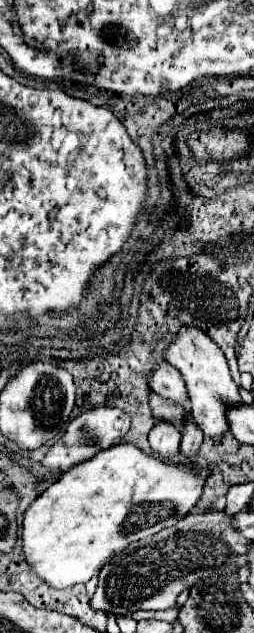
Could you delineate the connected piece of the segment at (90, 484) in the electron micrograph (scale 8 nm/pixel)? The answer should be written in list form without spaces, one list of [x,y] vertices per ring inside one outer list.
[[[128,443],[98,451],[98,457],[74,465],[30,505],[22,525],[22,551],[32,571],[52,587],[86,583],[130,543],[186,517],[196,507],[208,475],[210,467],[148,455]]]

